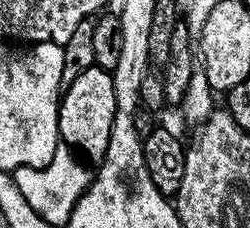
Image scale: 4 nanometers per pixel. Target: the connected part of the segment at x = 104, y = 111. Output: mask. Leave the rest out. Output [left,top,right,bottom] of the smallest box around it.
[58,66,115,162]

